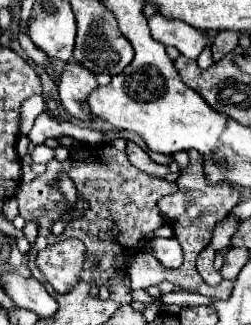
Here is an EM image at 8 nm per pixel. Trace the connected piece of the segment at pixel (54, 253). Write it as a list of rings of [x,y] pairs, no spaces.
[[[61,240],[37,254],[39,272],[59,294],[73,291],[79,283],[83,262],[85,244],[81,240]]]

